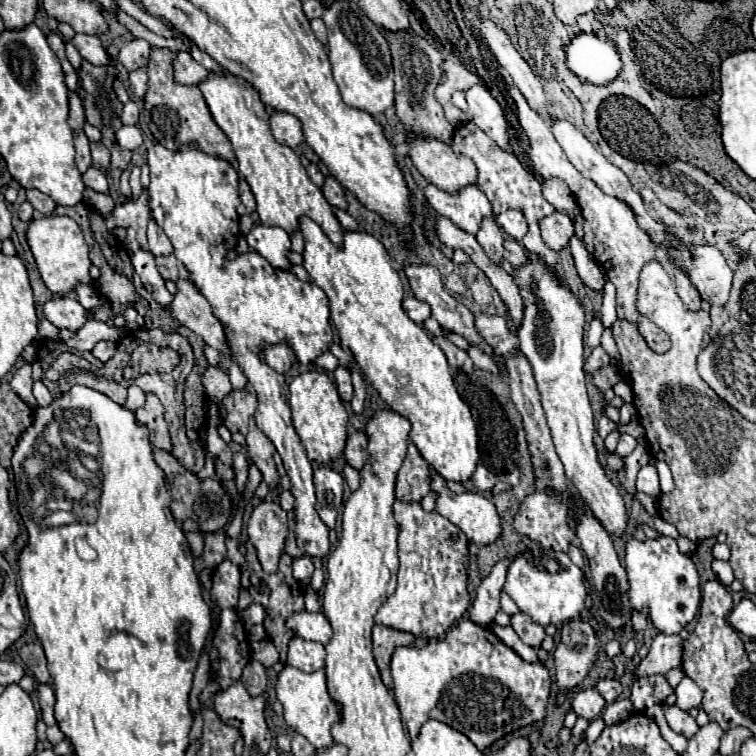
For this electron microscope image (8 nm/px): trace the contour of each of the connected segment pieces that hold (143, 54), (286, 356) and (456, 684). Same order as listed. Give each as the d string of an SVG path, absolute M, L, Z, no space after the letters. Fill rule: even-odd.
M132 40L132 42L128 42L126 46L120 48L118 60L122 62L122 66L128 72L132 72L132 70L148 66L150 52L152 52L152 46L148 42L144 42L144 40Z
M274 344L274 346L268 346L266 348L266 362L268 366L272 366L276 372L280 374L286 374L290 370L290 366L294 364L294 354L292 350L286 346L286 344Z
M470 620L458 622L448 630L444 640L426 644L424 648L396 648L392 656L392 678L396 704L412 740L418 738L420 726L434 718L468 736L482 754L508 732L544 720L552 686L550 674L540 662L522 660L512 648L502 644L494 632ZM448 682L450 716L446 716L442 704Z

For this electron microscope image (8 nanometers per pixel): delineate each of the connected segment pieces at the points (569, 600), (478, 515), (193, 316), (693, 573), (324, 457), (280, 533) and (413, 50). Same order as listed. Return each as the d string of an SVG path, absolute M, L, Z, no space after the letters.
M544 548L522 552L512 560L504 590L516 602L516 606L540 626L558 626L558 622L580 618L586 600L582 570L574 566L564 552L550 552Z
M430 468L432 472L432 482L430 482L430 488L432 492L436 494L436 512L442 514L444 518L448 518L452 524L456 524L466 536L468 540L476 542L476 544L490 544L494 542L500 532L502 532L502 526L500 526L500 516L496 512L496 506L484 498L482 494L476 494L476 492L464 492L464 494L454 494L448 486L446 486L446 480L434 470Z
M178 278L176 288L178 288L178 292L174 294L174 300L170 304L174 318L178 318L180 324L190 328L194 334L202 336L208 346L212 346L212 348L220 350L224 356L228 356L230 350L226 346L224 328L222 328L220 320L212 314L208 300L186 278Z
M630 538L626 540L626 558L624 558L624 568L626 568L626 576L628 576L628 600L632 604L632 610L636 612L644 612L646 618L652 620L652 624L658 628L658 632L662 634L678 634L698 612L698 604L700 604L700 576L698 576L698 568L692 562L690 556L682 554L676 546L674 538L658 538L658 540L636 540Z
M312 370L298 374L288 386L288 402L292 410L292 424L294 430L304 444L304 450L310 462L328 464L340 456L348 436L348 414L338 396L338 390L332 378L322 370Z
M260 502L252 510L246 530L264 572L276 572L288 536L286 512L274 502Z
M384 32L390 42L392 62L394 62L394 84L396 84L396 114L404 122L406 132L420 136L434 136L446 144L452 142L452 126L444 118L442 106L434 98L434 88L442 74L442 54L428 44L428 40L410 32Z

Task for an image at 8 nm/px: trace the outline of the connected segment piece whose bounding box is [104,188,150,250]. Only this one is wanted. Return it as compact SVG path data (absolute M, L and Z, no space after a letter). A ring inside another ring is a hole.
M144 188L144 192L140 194L138 200L128 200L120 206L116 206L116 210L106 218L106 227L112 230L119 226L132 226L136 230L136 238L138 244L148 250L148 240L146 240L146 226L148 226L148 216L150 216L150 208L148 208L148 192Z

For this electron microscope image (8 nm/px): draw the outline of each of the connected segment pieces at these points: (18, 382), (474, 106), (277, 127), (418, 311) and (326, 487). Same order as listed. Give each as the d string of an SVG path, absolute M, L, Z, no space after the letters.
M24 364L22 368L16 370L10 386L30 408L36 408L36 398L32 394L32 376L30 374L32 374L32 366Z
M474 84L466 90L468 118L478 128L482 128L500 148L508 150L508 124L500 104L492 98L484 84Z
M274 112L270 116L270 128L274 138L290 148L296 148L300 142L304 142L304 132L302 132L302 122L288 112Z
M414 296L404 298L402 308L404 308L404 312L408 314L408 318L410 318L412 322L416 322L416 324L422 324L426 318L430 318L430 306L428 306L426 302L414 298Z
M318 466L314 470L314 486L316 486L316 496L318 496L316 510L318 510L320 518L322 518L322 522L328 528L334 528L338 510L342 506L344 480L330 466Z

